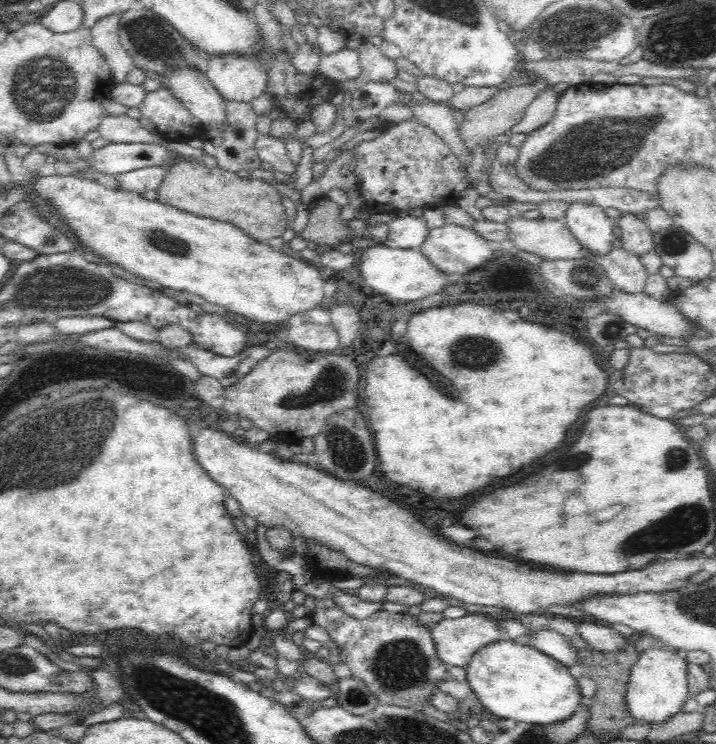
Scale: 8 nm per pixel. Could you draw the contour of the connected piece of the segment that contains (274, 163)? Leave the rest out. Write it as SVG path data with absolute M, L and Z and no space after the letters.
M258 135L255 147L263 166L282 172L287 178L294 178L297 167L290 161L285 144L273 135Z

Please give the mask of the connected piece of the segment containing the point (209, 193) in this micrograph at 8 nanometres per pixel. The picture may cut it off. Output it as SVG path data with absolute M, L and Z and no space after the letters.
M185 158L182 162L174 164L167 169L160 190L158 190L158 203L166 206L176 207L190 214L201 216L202 218L218 219L233 223L238 229L244 231L254 240L268 243L270 239L282 237L283 233L289 229L286 220L286 211L283 204L284 197L277 192L270 184L262 182L247 174L236 174L222 170L222 168L207 168L201 158Z

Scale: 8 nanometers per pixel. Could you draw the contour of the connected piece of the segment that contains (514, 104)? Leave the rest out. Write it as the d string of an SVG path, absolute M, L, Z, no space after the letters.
M536 77L530 83L514 85L506 90L501 90L490 100L466 112L463 123L459 125L459 137L472 151L477 146L485 146L499 134L505 134L513 126L516 126L524 118L526 109L532 104L532 101L536 100L542 92L550 88L552 88L552 84L548 84L544 79Z

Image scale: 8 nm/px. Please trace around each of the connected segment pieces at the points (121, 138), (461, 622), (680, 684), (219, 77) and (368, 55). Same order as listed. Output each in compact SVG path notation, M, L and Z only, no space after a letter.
M126 114L105 115L97 130L99 136L111 143L165 143L165 139L158 132L151 133L138 119L128 117Z
M470 610L467 615L457 619L444 617L436 624L431 625L430 629L440 661L448 667L461 668L469 666L470 660L474 658L474 654L480 652L480 649L484 649L494 642L500 642L503 630L500 620L492 618L492 615L487 612L477 610Z
M650 648L644 652L632 668L624 699L634 724L660 726L682 712L682 705L690 693L687 682L687 662L678 656L676 650Z
M242 55L210 59L206 75L224 104L230 101L251 104L266 90L266 65Z
M364 41L357 49L359 63L361 64L361 75L358 82L392 82L397 72L396 65L392 59L382 55L380 48L374 47L372 43Z

